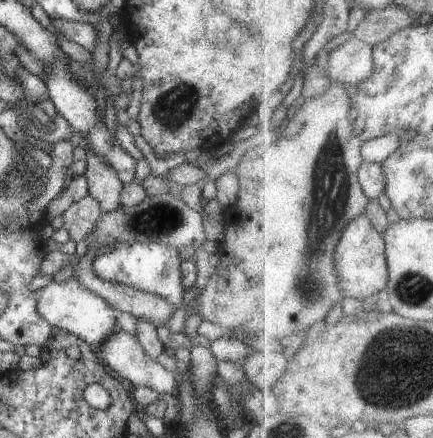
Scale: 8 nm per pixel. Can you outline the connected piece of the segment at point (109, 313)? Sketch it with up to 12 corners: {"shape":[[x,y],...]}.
{"shape":[[71,276],[37,290],[55,330],[103,344],[117,312]]}

